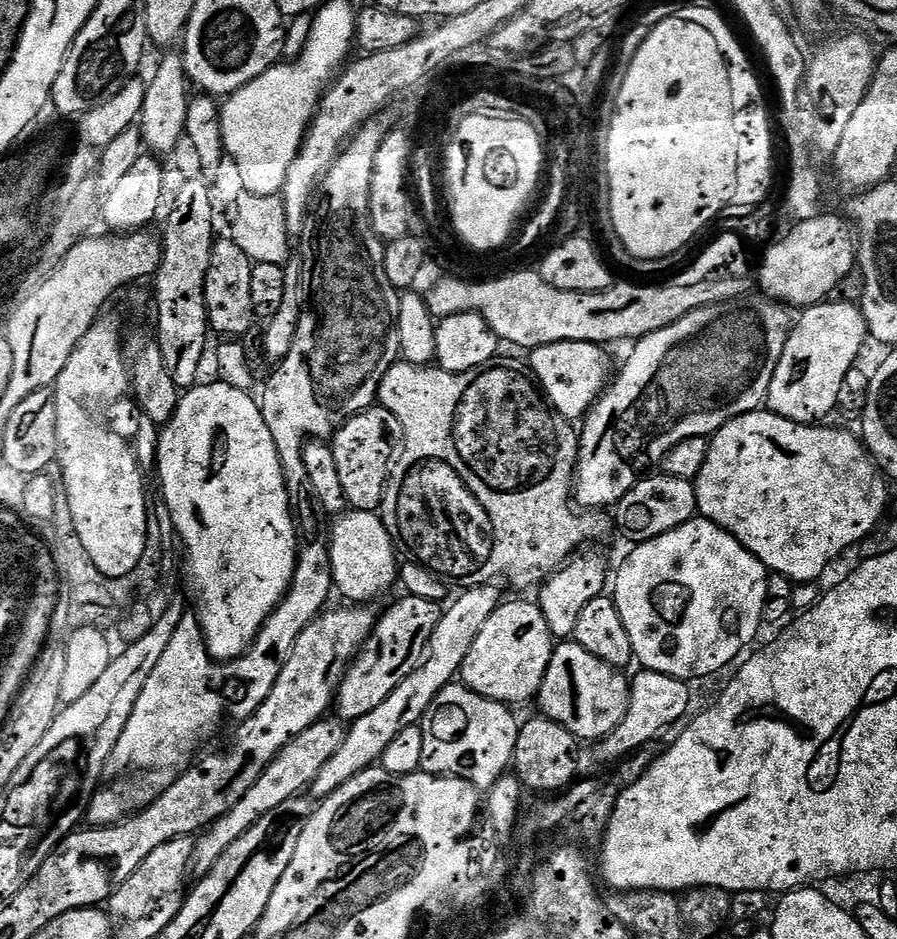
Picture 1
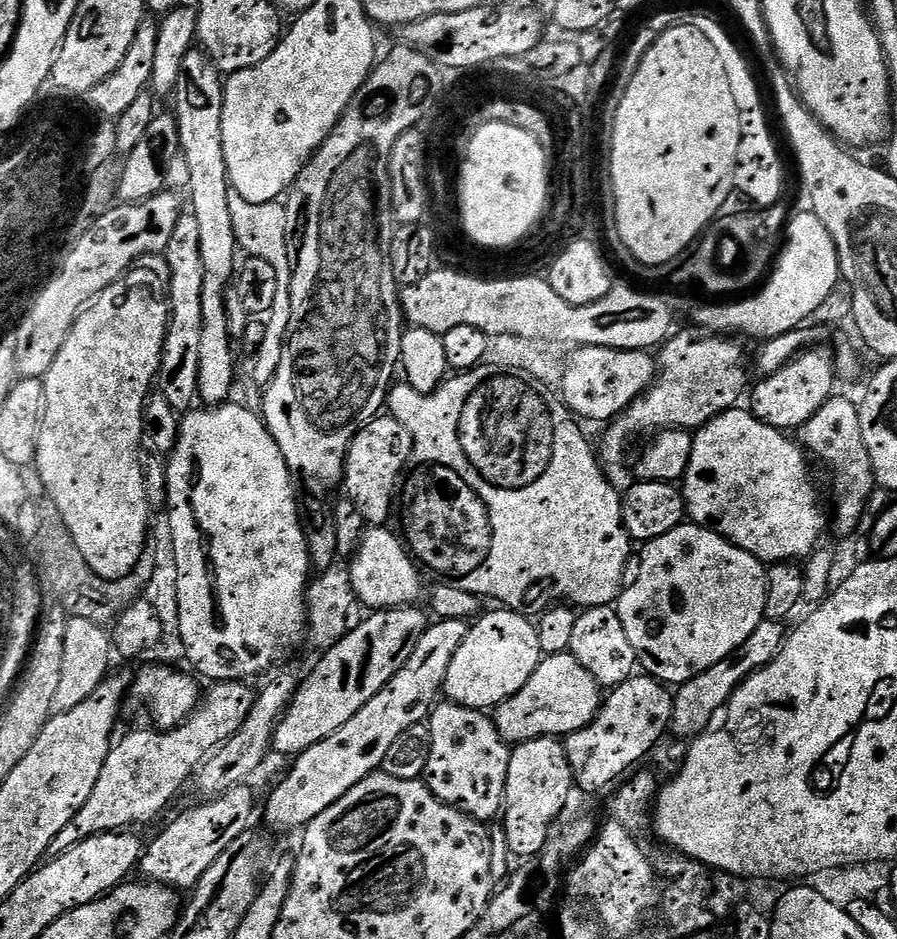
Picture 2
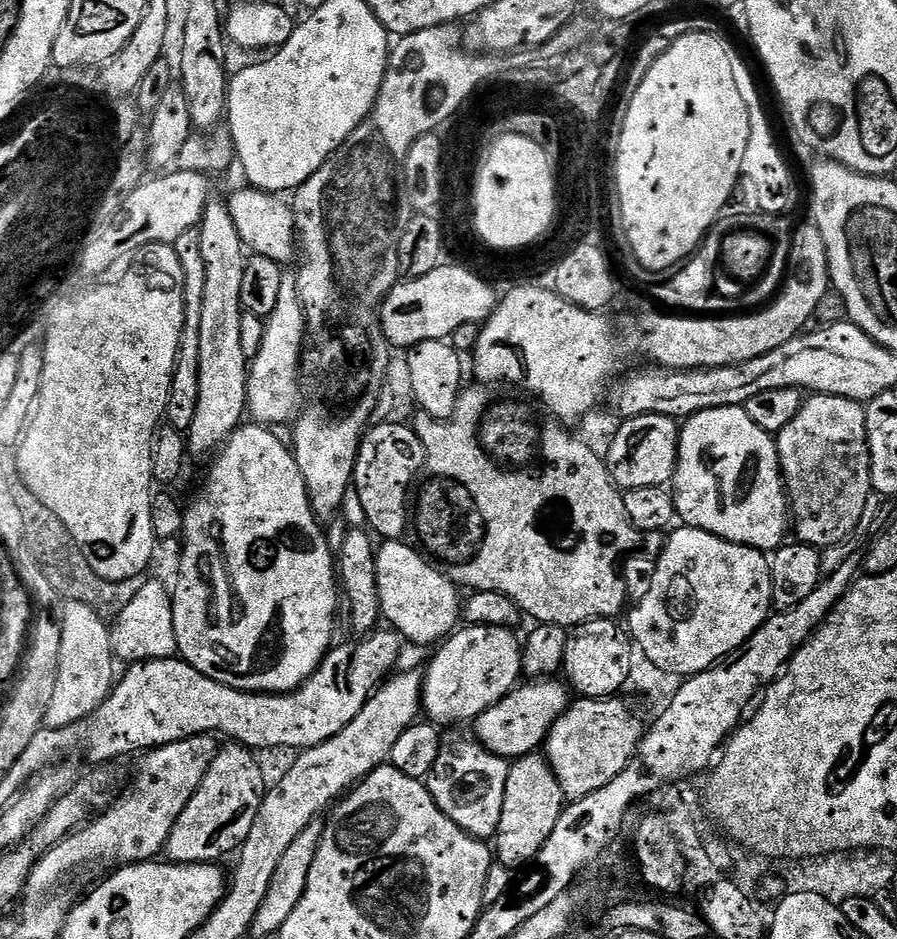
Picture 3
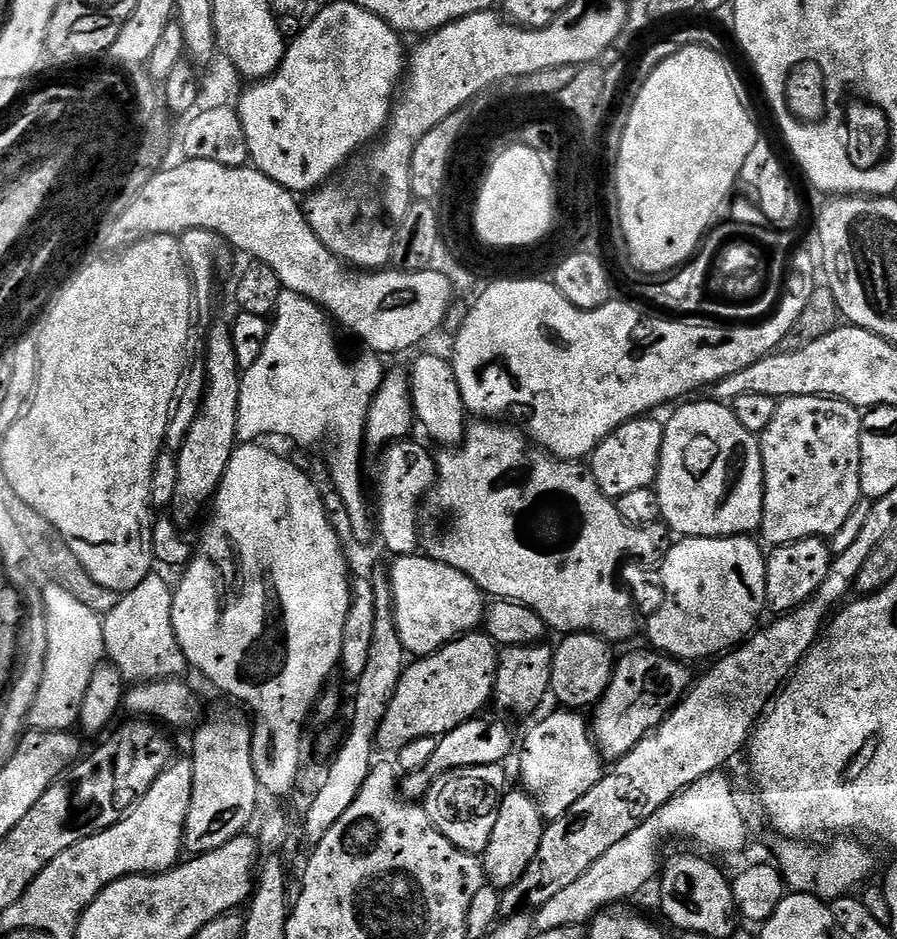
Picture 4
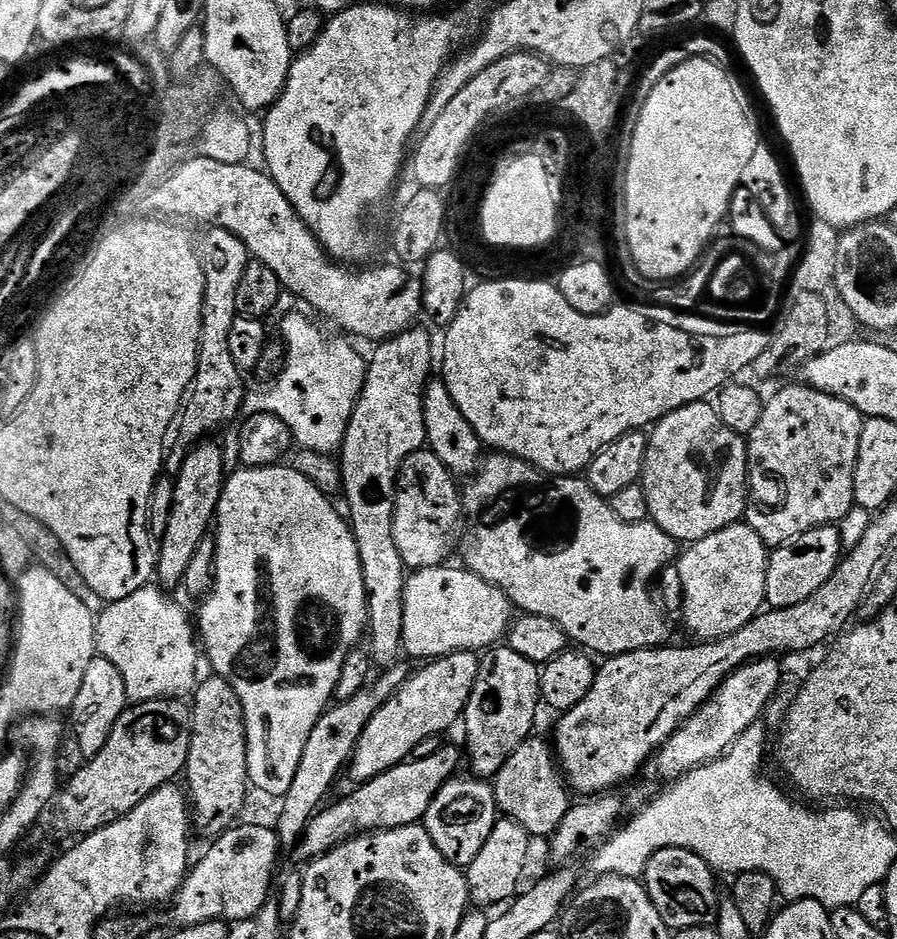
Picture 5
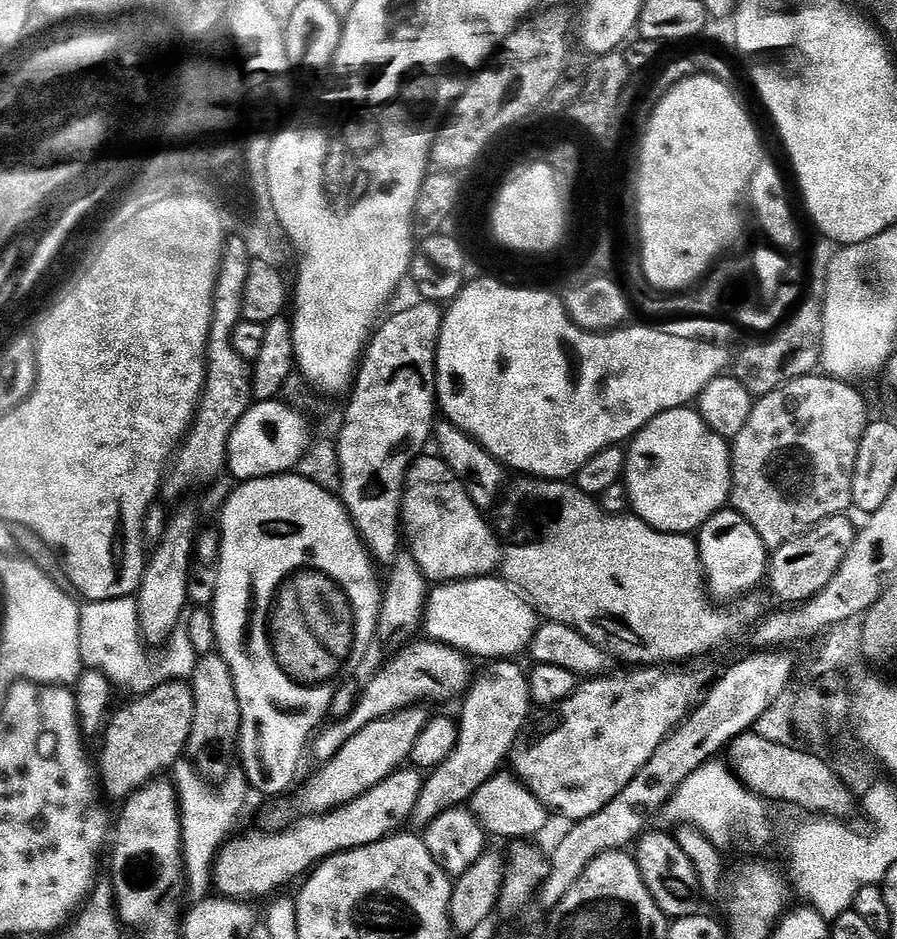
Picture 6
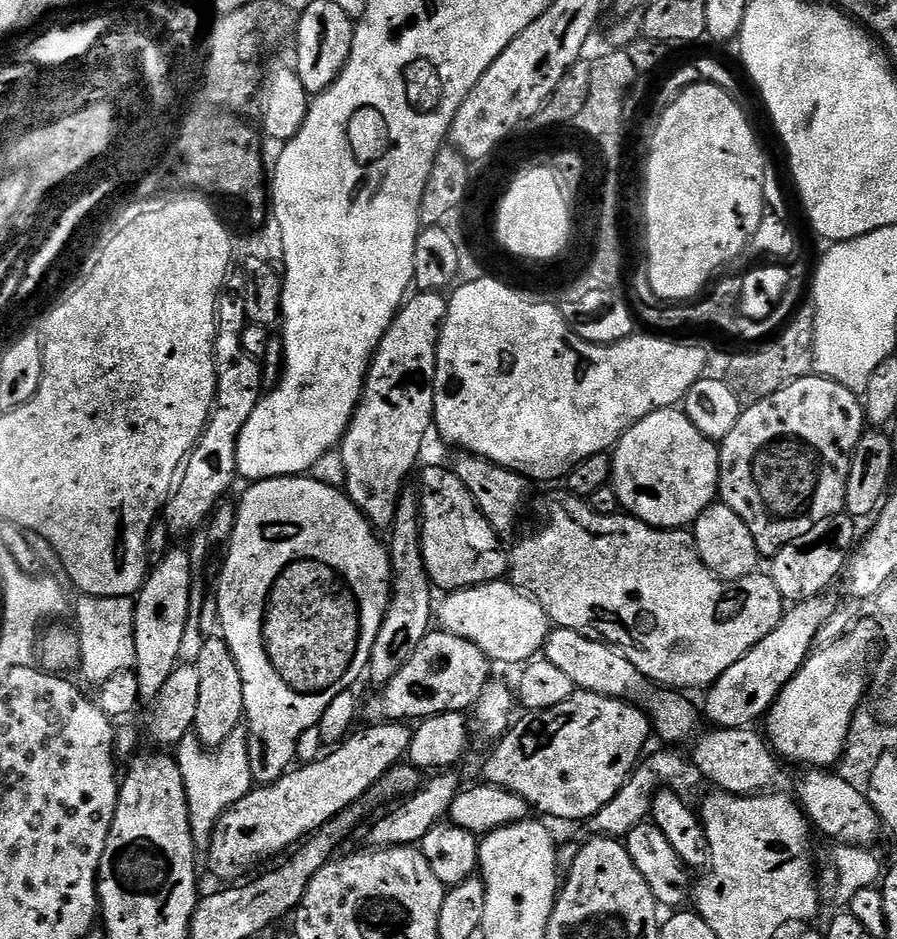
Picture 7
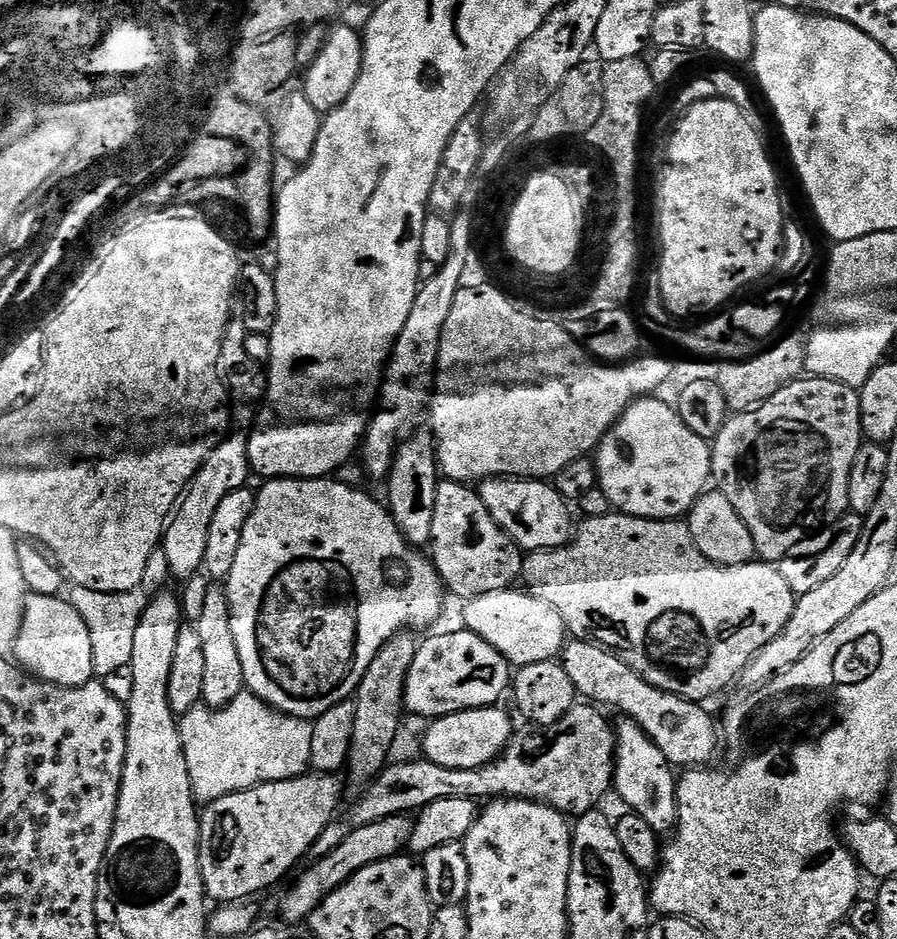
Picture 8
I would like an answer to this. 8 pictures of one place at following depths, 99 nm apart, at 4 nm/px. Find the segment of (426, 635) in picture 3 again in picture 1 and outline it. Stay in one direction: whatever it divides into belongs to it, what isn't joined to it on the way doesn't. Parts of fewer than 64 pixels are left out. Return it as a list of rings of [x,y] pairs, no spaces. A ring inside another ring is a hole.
[[[348,510],[337,515],[334,522],[336,525],[331,525],[328,549],[332,559],[332,583],[335,591],[341,592],[348,602],[372,602],[375,596],[382,595],[398,580],[397,545],[393,533],[376,512]]]

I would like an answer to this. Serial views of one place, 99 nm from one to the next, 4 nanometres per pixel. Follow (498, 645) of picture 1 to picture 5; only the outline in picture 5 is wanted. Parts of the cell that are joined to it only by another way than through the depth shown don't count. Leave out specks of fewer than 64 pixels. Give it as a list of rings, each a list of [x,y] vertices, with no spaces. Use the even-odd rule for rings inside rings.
[[[452,652],[448,656],[441,656],[425,663],[421,667],[425,667],[421,672],[413,671],[401,688],[385,704],[381,704],[380,709],[372,715],[366,730],[362,730],[362,738],[356,743],[350,761],[350,772],[352,768],[352,776],[356,782],[378,778],[378,774],[388,772],[394,766],[405,763],[413,755],[419,743],[427,739],[435,741],[447,728],[452,728],[455,724],[457,727],[476,680],[480,676],[481,663],[481,657],[477,653]]]

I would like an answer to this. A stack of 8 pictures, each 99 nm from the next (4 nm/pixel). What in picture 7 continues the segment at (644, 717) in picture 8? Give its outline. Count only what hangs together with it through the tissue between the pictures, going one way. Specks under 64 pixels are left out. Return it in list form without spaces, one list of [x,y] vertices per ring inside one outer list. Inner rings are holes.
[[[553,627],[549,631],[546,642],[542,649],[543,659],[550,661],[554,666],[558,666],[558,670],[564,671],[570,677],[570,682],[581,692],[593,692],[594,694],[602,694],[603,696],[613,696],[616,700],[626,700],[635,702],[639,707],[643,708],[648,719],[652,722],[652,731],[658,737],[661,736],[665,740],[665,745],[680,746],[683,740],[688,740],[696,732],[696,712],[698,716],[698,708],[687,700],[687,695],[681,694],[676,690],[669,690],[659,686],[653,686],[643,674],[637,670],[634,665],[617,652],[610,644],[605,644],[602,640],[592,640],[588,636],[580,636],[578,630],[570,630],[569,628]],[[713,727],[696,744],[692,752],[692,760],[696,768],[708,780],[716,783],[715,787],[721,792],[733,796],[755,796],[769,791],[768,788],[776,780],[780,768],[777,757],[766,743],[765,737],[760,736],[751,727],[718,728]]]

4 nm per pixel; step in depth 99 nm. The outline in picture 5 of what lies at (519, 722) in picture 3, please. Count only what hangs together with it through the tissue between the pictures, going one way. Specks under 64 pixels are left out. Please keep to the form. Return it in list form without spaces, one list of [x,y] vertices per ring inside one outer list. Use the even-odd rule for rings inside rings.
[[[437,747],[429,757],[409,759],[388,772],[378,774],[378,778],[363,781],[345,800],[338,801],[333,808],[317,811],[312,817],[302,835],[305,854],[308,858],[315,858],[365,832],[421,823],[438,790],[442,790],[442,786],[459,773],[456,771],[460,768],[460,756],[462,760],[461,749],[459,752],[456,748]]]

